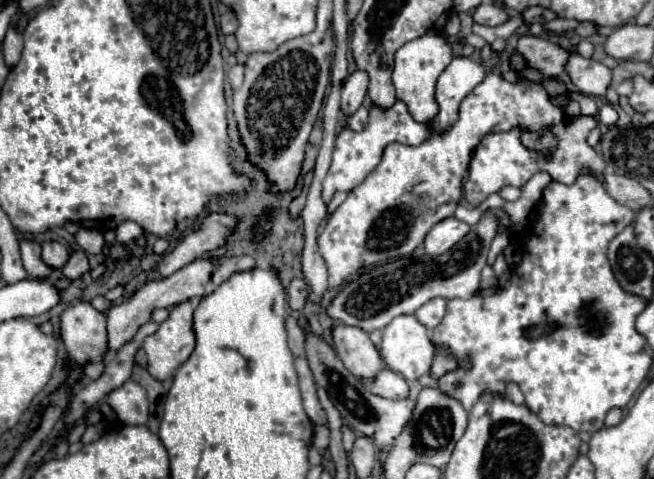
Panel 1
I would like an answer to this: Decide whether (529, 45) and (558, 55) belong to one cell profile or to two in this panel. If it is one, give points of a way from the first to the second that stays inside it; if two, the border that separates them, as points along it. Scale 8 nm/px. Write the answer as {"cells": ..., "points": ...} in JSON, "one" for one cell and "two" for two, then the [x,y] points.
{"cells":"one","points":[[543,52]]}

